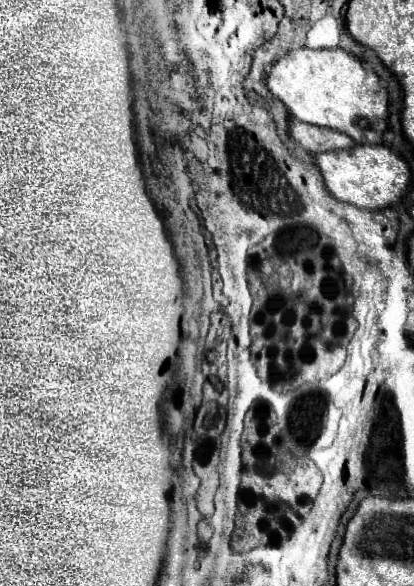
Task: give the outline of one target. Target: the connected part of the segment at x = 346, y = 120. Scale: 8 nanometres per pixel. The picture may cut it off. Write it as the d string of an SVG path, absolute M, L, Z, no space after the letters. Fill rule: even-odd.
M312 48L290 50L286 56L282 56L270 68L270 72L266 76L266 86L272 92L272 96L278 98L288 108L288 114L294 120L344 132L356 144L380 144L382 142L382 134L386 130L386 120L388 120L388 92L380 84L380 80L374 72L364 70L364 66L360 64L358 58L354 58L352 54L348 54L340 48L334 48L334 50L312 50Z

